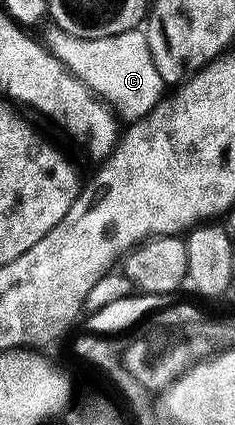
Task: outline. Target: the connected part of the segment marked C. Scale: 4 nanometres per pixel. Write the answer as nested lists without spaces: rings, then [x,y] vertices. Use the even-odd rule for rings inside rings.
[[[56,26],[49,30],[44,38],[46,50],[56,56],[89,91],[94,92],[119,120],[143,119],[164,97],[162,78],[160,73],[156,73],[148,41],[141,30],[99,39],[81,39],[72,33],[64,33],[64,29]]]

